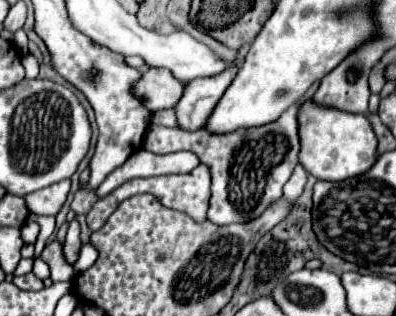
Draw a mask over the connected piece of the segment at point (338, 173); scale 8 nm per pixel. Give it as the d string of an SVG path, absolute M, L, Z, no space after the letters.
M305 100L299 108L299 164L317 180L347 180L359 176L375 164L377 138L365 114L341 112L337 108L321 106L313 100Z

